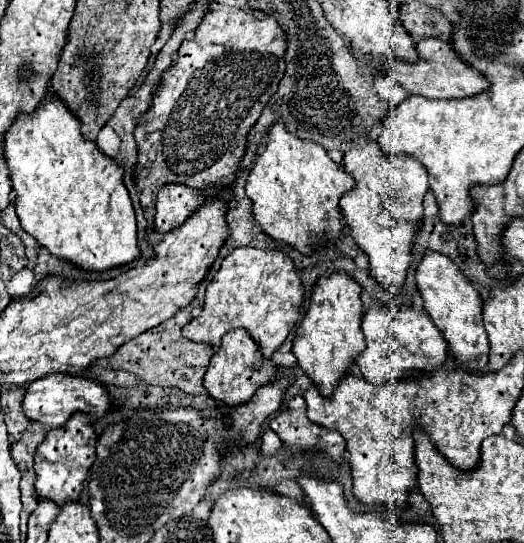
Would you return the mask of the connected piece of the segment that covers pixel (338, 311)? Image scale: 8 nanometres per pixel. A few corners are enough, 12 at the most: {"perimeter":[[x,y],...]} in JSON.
{"perimeter":[[318,278],[292,342],[324,398],[366,346],[362,288]]}

